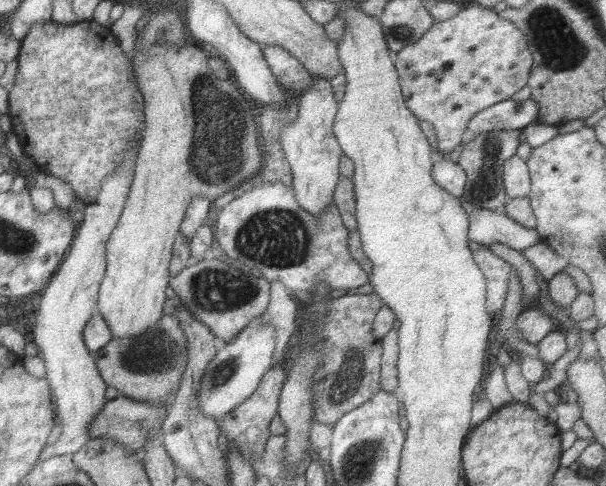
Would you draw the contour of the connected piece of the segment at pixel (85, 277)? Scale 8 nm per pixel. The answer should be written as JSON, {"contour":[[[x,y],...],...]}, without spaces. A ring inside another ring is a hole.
{"contour":[[[132,144],[124,156],[122,166],[102,180],[102,188],[96,200],[86,204],[82,222],[78,224],[78,232],[70,244],[70,250],[64,256],[58,270],[52,274],[46,290],[42,292],[38,310],[34,312],[32,344],[40,350],[40,358],[44,360],[46,382],[52,392],[54,410],[56,410],[56,422],[62,426],[60,438],[40,452],[38,464],[52,456],[64,456],[64,454],[74,456],[82,446],[94,440],[88,436],[86,430],[94,420],[94,416],[102,412],[102,406],[106,404],[108,386],[102,382],[102,376],[92,360],[92,352],[88,352],[84,346],[82,332],[86,322],[98,312],[98,292],[106,274],[106,242],[112,230],[116,228],[126,198],[130,194],[136,158],[138,158],[138,146]]]}

